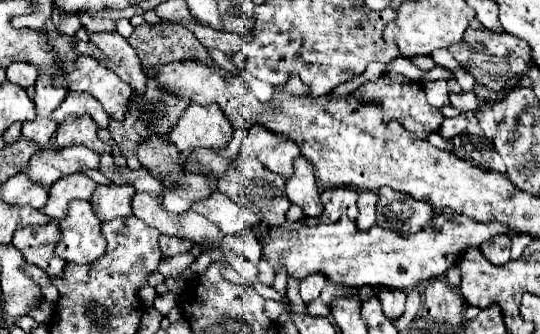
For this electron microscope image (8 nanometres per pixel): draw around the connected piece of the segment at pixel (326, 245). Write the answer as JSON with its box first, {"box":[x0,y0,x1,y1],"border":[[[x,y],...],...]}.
{"box":[258,216,506,290],"border":[[[342,216],[336,224],[318,224],[318,226],[306,226],[304,222],[286,222],[282,226],[268,226],[264,232],[258,234],[258,240],[262,244],[262,254],[268,258],[270,266],[274,270],[282,268],[286,274],[294,280],[302,280],[308,274],[324,274],[332,284],[340,286],[388,286],[388,288],[400,288],[410,290],[414,286],[420,286],[432,278],[442,276],[456,256],[468,246],[480,246],[488,238],[506,232],[502,224],[476,224],[474,220],[468,220],[466,216],[440,216],[440,220],[430,220],[426,228],[422,228],[416,236],[400,236],[396,232],[388,232],[380,226],[372,226],[366,232],[356,230],[356,222]]]}

